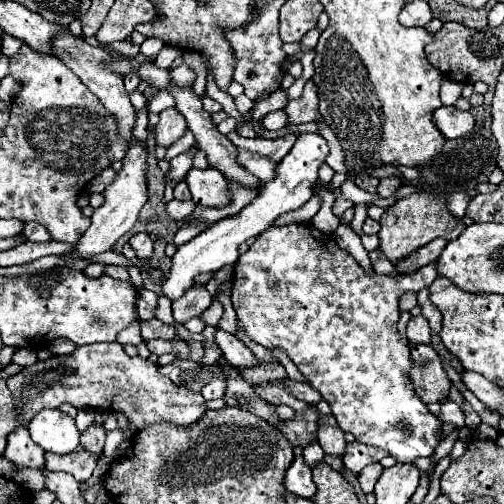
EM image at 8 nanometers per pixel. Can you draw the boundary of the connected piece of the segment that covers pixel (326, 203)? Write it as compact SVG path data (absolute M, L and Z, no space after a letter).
M321 190L318 196L321 197L323 203L318 213L311 219L310 224L323 233L333 234L340 225L339 219L332 212L335 195Z

